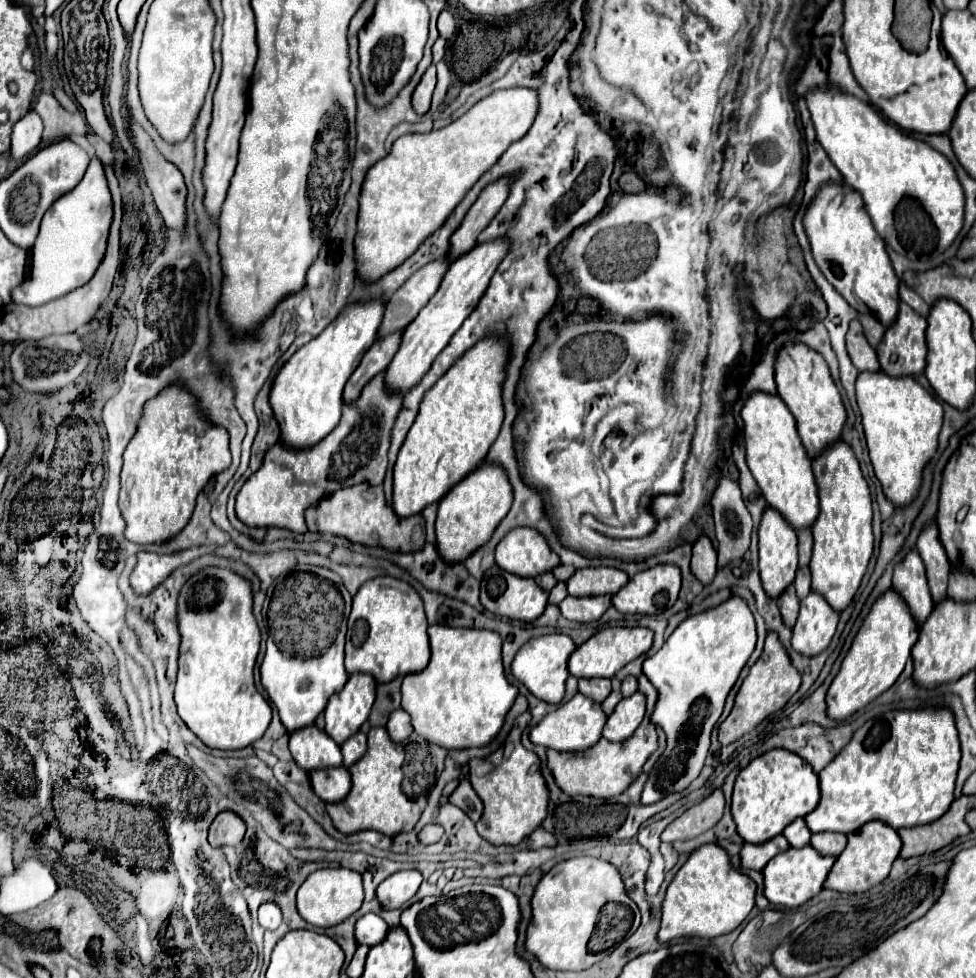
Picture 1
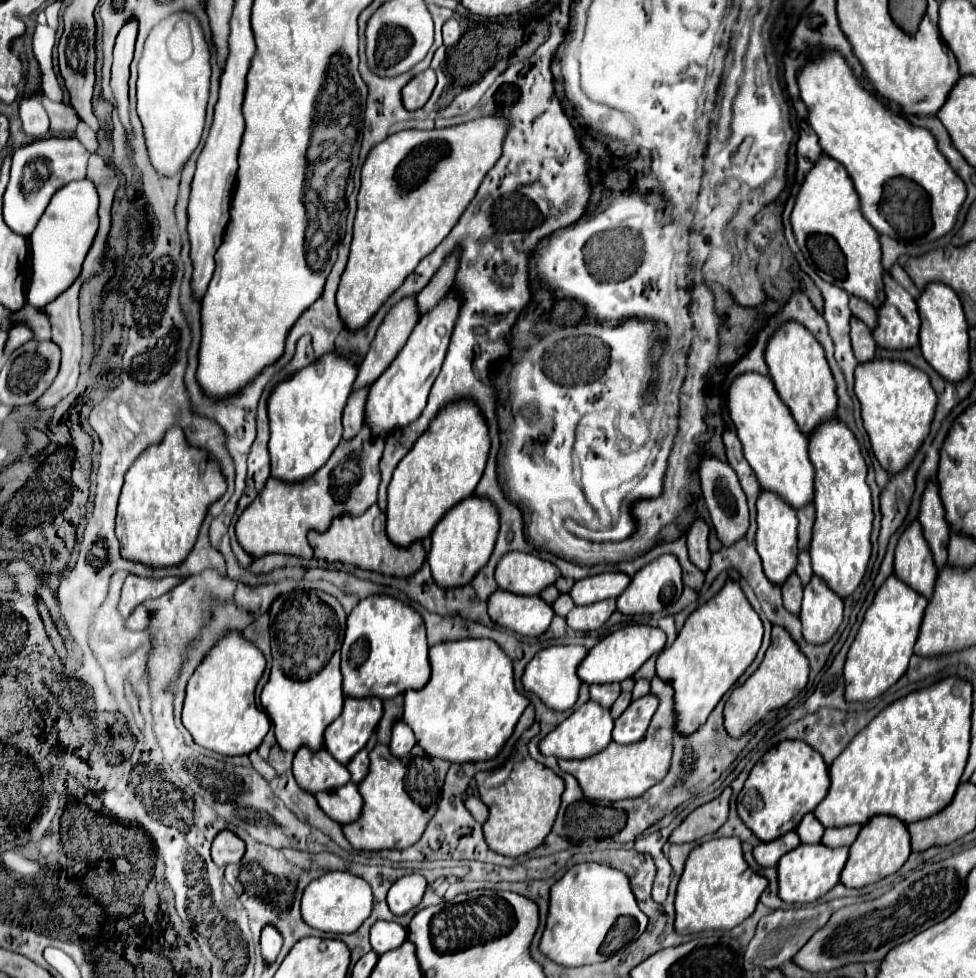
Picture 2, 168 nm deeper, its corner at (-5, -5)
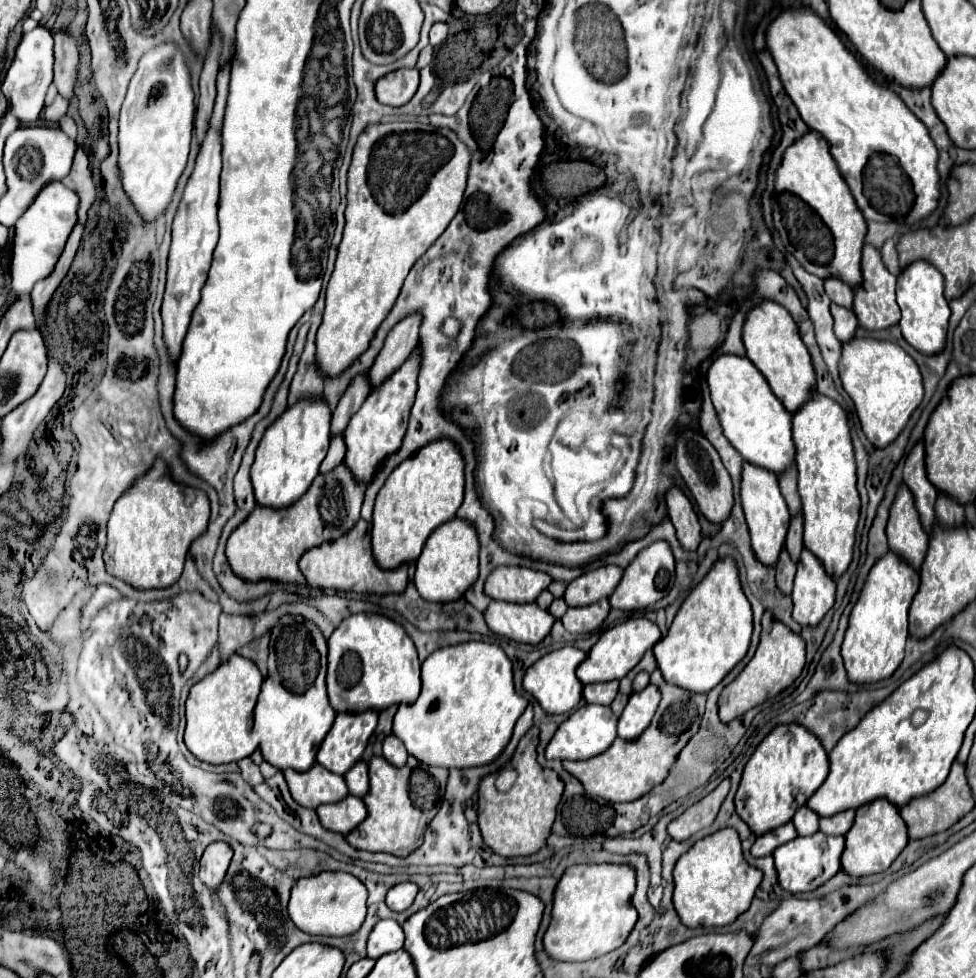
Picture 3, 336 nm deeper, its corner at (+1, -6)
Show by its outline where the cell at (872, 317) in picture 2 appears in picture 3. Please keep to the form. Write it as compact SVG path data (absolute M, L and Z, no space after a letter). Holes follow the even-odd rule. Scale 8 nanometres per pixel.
M835 277L825 279L823 283L825 283L825 293L829 295L829 299L833 303L851 309L851 305L853 305L853 289L847 283L843 283L841 279L835 279Z

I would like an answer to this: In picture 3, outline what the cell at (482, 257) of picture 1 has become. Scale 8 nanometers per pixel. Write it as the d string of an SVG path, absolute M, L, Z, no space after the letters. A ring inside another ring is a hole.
M415 349L411 353L411 357L407 359L407 363L403 363L379 389L375 389L365 403L361 405L361 409L353 415L349 427L345 429L343 437L345 437L345 459L343 463L349 467L353 479L357 483L365 483L369 485L381 465L381 461L385 461L389 455L393 455L401 443L403 443L403 435L407 429L407 419L409 419L409 411L417 393L417 371L419 371L419 349Z

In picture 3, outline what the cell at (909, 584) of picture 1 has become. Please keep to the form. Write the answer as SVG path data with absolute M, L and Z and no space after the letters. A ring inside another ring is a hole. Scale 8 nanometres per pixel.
M905 483L899 485L897 495L893 499L893 507L889 509L887 521L887 539L889 549L909 561L917 571L925 559L929 535L925 533L919 513L913 503L913 493Z

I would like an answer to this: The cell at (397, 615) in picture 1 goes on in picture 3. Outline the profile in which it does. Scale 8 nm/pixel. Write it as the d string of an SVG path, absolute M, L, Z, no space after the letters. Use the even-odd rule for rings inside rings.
M375 613L351 615L331 633L327 647L327 697L337 713L363 713L367 709L383 711L391 705L411 705L419 697L421 671L417 649L403 627L391 619Z

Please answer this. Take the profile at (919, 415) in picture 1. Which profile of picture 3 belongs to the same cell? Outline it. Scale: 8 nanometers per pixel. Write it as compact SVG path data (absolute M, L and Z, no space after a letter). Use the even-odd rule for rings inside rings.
M853 337L853 343L843 343L839 377L843 389L855 403L863 433L875 447L885 447L885 443L897 439L911 413L923 401L923 383L917 363L897 343L891 341Z

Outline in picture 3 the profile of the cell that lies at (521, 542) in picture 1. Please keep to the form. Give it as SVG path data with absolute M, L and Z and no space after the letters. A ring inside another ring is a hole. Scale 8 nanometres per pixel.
M497 567L485 581L485 593L495 601L533 603L553 579L543 571L525 567Z

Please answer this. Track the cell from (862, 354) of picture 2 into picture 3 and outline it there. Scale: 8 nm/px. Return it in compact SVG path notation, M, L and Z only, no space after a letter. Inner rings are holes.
M831 305L831 315L835 319L835 335L841 341L849 341L855 335L857 329L857 317L851 309L845 309L841 305Z

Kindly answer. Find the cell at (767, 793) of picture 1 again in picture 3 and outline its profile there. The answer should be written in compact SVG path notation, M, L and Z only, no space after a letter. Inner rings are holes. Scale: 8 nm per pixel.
M797 723L777 725L757 745L745 765L743 779L735 795L737 813L755 835L763 835L791 821L795 811L805 805L807 799L821 787L827 777L827 771L827 753L815 733Z

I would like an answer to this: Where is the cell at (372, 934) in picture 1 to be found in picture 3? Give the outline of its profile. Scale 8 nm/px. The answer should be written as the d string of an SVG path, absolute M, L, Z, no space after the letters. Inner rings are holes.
M393 919L379 921L367 941L367 957L379 959L385 953L399 951L403 947L403 929Z

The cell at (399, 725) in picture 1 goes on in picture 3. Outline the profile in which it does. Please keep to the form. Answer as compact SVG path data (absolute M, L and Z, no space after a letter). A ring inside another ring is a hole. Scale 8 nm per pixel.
M389 735L385 741L383 741L383 757L395 765L395 767L403 767L405 761L407 761L407 749L403 747L401 739L397 739L395 735Z

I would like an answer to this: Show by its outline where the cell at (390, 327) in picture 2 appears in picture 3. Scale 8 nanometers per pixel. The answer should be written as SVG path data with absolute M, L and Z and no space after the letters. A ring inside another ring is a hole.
M361 375L357 379L353 379L353 383L349 385L349 389L345 391L345 395L339 401L339 405L333 411L333 417L331 417L331 437L335 437L335 435L345 431L345 427L349 425L349 419L359 411L361 403L367 399L369 391L371 389L369 389L367 375Z

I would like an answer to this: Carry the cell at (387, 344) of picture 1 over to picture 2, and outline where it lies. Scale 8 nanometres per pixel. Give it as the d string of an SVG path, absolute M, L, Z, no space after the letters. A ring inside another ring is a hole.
M363 386L351 392L343 412L343 428L345 428L343 438L353 438L359 432L359 426L363 426L367 396L369 396L369 386Z

